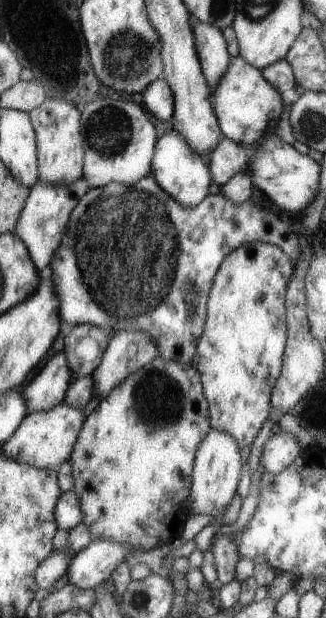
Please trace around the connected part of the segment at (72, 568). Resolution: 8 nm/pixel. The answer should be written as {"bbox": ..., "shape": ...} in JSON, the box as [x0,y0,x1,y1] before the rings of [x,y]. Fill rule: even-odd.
{"bbox":[65,540,134,589],"shape":[[[92,540],[77,551],[65,571],[67,581],[77,588],[93,589],[109,581],[109,575],[134,550],[114,540]]]}

